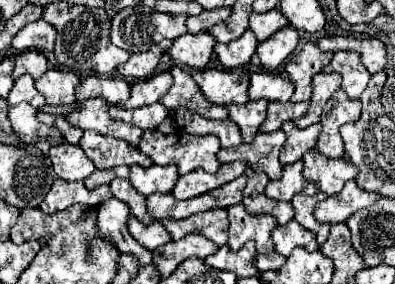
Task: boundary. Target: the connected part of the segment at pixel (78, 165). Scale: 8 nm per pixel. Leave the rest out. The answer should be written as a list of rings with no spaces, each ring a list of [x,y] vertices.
[[[55,144],[49,150],[53,170],[63,180],[85,180],[93,170],[93,162],[83,154],[79,146],[73,144]]]

